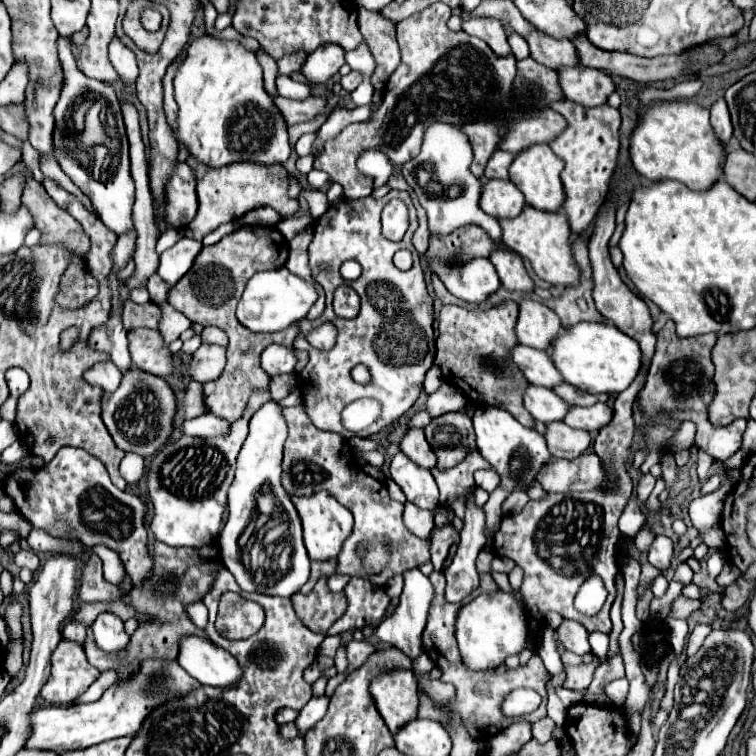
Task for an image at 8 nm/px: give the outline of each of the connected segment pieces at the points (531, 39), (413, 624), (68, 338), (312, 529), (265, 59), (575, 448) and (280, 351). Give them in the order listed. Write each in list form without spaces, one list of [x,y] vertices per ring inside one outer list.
[[[531,26],[531,36],[527,36],[527,44],[531,48],[531,56],[547,66],[547,68],[561,68],[561,66],[577,66],[577,52],[575,46],[571,44],[571,40],[557,40],[547,36],[541,30],[535,30],[535,26]]]
[[[411,568],[407,572],[403,572],[405,578],[405,586],[403,586],[403,594],[401,594],[401,602],[395,608],[395,614],[391,614],[391,618],[385,618],[373,632],[375,638],[379,638],[381,642],[393,644],[395,648],[399,648],[401,652],[405,652],[409,658],[417,658],[423,650],[421,646],[421,632],[425,628],[427,622],[427,614],[431,608],[431,602],[435,598],[435,588],[431,584],[428,576],[425,576],[419,568]]]
[[[67,328],[63,332],[63,336],[61,336],[61,348],[63,348],[63,352],[71,350],[75,346],[77,338],[79,338],[79,328]]]
[[[317,492],[309,498],[293,496],[293,504],[303,522],[303,538],[305,538],[305,548],[309,552],[309,558],[317,562],[335,560],[339,556],[339,548],[343,546],[343,540],[347,540],[347,536],[351,534],[353,528],[351,512],[327,492]]]
[[[259,50],[257,52],[257,58],[259,58],[259,62],[261,62],[261,66],[263,66],[263,72],[265,72],[265,90],[269,92],[269,94],[277,94],[277,90],[275,90],[275,76],[277,76],[277,62],[269,56],[269,54],[265,54],[263,50]]]
[[[565,422],[547,424],[545,440],[553,458],[577,458],[591,444],[591,438],[585,430],[575,430]]]
[[[271,344],[261,354],[261,368],[269,376],[291,374],[291,372],[295,372],[295,364],[297,364],[295,350],[287,348],[283,344]]]

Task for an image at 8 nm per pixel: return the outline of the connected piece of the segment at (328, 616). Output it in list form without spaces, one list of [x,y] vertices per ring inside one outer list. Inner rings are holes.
[[[327,578],[319,580],[319,584],[315,584],[315,588],[307,596],[295,594],[295,612],[299,620],[303,620],[307,628],[319,634],[327,634],[331,624],[337,618],[341,618],[345,608],[347,608],[345,594],[329,592]]]

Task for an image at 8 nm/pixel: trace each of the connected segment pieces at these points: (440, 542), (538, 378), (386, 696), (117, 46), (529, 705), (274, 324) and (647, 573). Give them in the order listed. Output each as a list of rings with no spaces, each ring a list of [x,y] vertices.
[[[451,524],[447,526],[435,526],[431,532],[431,564],[437,572],[443,572],[457,550],[459,544],[459,534]]]
[[[517,344],[515,348],[511,348],[511,360],[517,364],[517,368],[521,368],[523,376],[531,384],[553,388],[563,382],[561,374],[555,370],[555,364],[545,350],[535,350],[531,346]]]
[[[395,668],[371,680],[369,692],[387,728],[395,734],[403,724],[417,718],[417,680],[411,670]]]
[[[115,36],[113,42],[109,44],[109,60],[111,64],[115,64],[115,70],[119,72],[121,80],[125,84],[135,82],[137,78],[137,62],[135,62],[135,54]]]
[[[519,688],[509,692],[503,700],[503,714],[509,718],[521,718],[536,710],[541,703],[541,697],[532,689]]]
[[[287,268],[267,270],[267,272],[255,274],[247,282],[245,292],[237,306],[237,318],[251,332],[279,332],[291,326],[293,322],[299,322],[301,318],[305,318],[309,308],[315,304],[315,300],[317,300],[315,288],[305,280],[297,278],[295,274],[291,274]]]
[[[647,552],[641,553],[640,558],[641,564],[641,582],[639,582],[639,588],[637,588],[637,594],[641,594],[643,592],[643,586],[645,586],[645,582],[651,582],[657,574],[661,574],[657,568],[653,568],[649,562],[647,562]]]

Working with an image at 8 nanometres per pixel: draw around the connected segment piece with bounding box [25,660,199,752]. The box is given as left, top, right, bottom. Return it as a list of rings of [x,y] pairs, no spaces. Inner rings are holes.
[[[147,660],[141,668],[141,672],[137,672],[137,676],[133,676],[131,680],[127,680],[125,684],[113,684],[109,690],[105,690],[105,694],[89,704],[75,704],[75,706],[47,706],[47,708],[37,708],[31,712],[29,720],[31,720],[31,732],[27,738],[25,748],[29,750],[53,750],[53,752],[69,752],[69,750],[83,750],[95,744],[101,744],[105,740],[113,740],[113,738],[121,738],[121,736],[133,736],[141,722],[145,720],[145,716],[159,704],[163,704],[165,700],[171,700],[173,696],[183,696],[189,692],[189,688],[193,688],[195,682],[187,672],[183,672],[183,668],[177,664],[177,660],[165,662],[165,660]]]

